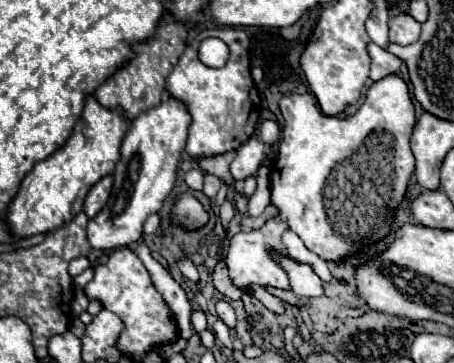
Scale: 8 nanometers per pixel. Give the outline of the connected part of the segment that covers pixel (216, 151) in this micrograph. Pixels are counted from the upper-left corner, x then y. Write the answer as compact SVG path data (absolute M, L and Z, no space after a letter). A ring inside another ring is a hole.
M217 27L217 29L207 29L201 31L185 49L181 59L177 61L175 69L167 77L167 91L181 99L191 117L193 123L189 127L189 137L187 137L187 147L185 151L189 153L191 159L199 161L203 157L213 157L221 155L227 151L235 151L239 145L243 145L257 129L259 121L259 93L255 89L255 83L251 79L251 69L249 69L249 37L243 29L235 27ZM205 37L219 37L229 45L229 61L221 69L211 69L205 67L199 57L197 49L199 43Z

